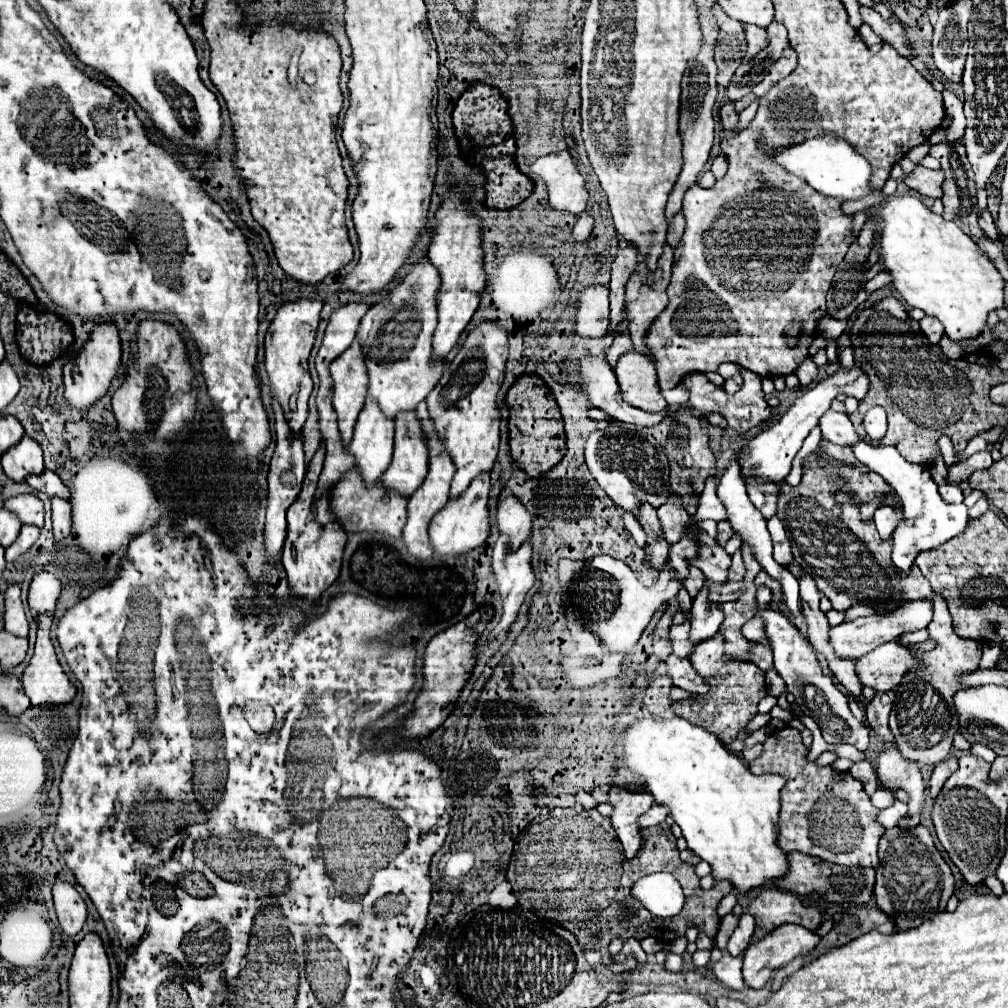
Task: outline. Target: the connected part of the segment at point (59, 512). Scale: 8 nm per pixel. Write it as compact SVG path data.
M52 498L52 528L54 528L54 540L60 542L70 534L72 526L72 514L70 514L70 502L62 498Z

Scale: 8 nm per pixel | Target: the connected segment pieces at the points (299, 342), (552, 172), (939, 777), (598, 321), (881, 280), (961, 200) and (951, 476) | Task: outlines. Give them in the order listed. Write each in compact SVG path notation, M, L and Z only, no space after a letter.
M296 300L282 306L266 332L264 342L264 364L270 380L270 394L282 406L284 418L288 420L294 436L300 436L300 430L308 416L308 398L312 392L312 378L308 374L308 356L314 346L316 328L320 322L320 300Z
M566 150L540 156L530 170L544 180L548 188L548 204L554 210L580 214L586 208L588 192L584 188L584 178Z
M948 758L948 760L940 762L940 764L936 764L936 768L934 768L934 772L932 772L932 778L930 778L930 794L932 794L932 798L938 796L938 792L940 792L942 786L944 786L944 782L946 782L956 770L958 770L958 760L956 760L956 758Z
M602 284L586 286L578 292L574 336L600 336L608 328L608 288Z
M886 271L880 272L875 277L873 277L871 280L869 280L865 284L863 289L867 293L872 293L875 290L883 288L889 284L892 284L892 280L893 280L893 278L890 275L890 273L888 274L888 272L886 272Z
M940 142L936 146L930 148L930 156L938 158L942 164L942 172L944 172L944 218L950 218L952 222L956 222L960 226L962 232L968 232L970 236L976 236L978 242L984 238L984 232L978 226L978 212L976 212L976 186L974 186L974 174L972 174L972 166L966 160L966 150L962 146L962 142L954 142L954 146L950 146L948 142Z
M987 450L982 451L982 454L974 454L966 460L958 460L948 468L948 478L946 482L962 482L966 478L970 478L972 472L980 470L980 468L988 468L993 463L991 453Z

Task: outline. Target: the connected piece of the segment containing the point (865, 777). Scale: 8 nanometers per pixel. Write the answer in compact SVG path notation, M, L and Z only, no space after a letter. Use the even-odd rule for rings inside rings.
M860 760L860 762L852 762L848 774L852 774L856 780L860 780L864 784L864 790L868 794L872 794L880 782L876 782L876 772L872 770L872 764L868 760Z

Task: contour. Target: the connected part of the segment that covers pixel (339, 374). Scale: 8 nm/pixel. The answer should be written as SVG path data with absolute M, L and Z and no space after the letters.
M356 340L344 354L340 354L330 364L330 376L334 392L332 406L338 416L342 446L348 446L358 414L364 408L364 394L368 388L368 376L364 374L364 358L360 358L360 346L356 346Z

